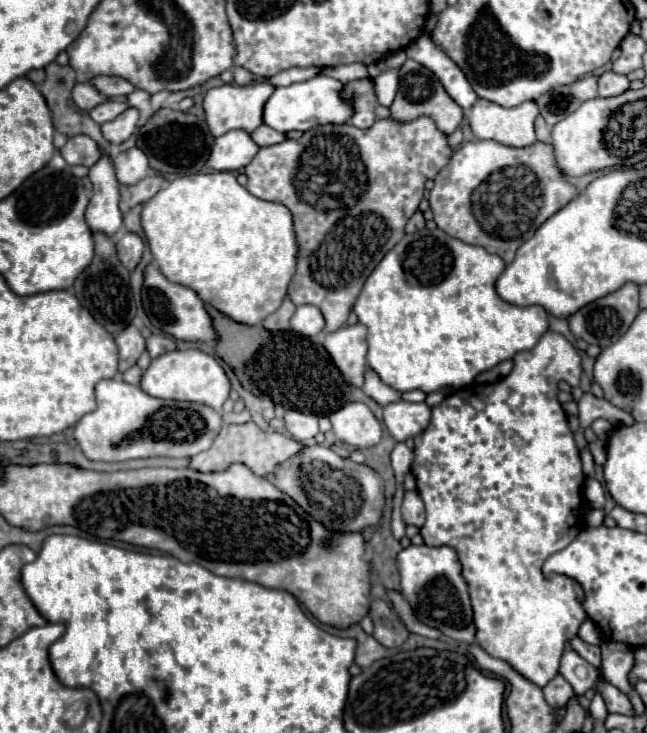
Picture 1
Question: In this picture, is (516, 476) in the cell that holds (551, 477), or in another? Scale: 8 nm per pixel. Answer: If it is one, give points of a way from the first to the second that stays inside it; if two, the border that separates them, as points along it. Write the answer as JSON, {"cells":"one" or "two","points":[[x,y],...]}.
{"cells":"one","points":[[521,482]]}

